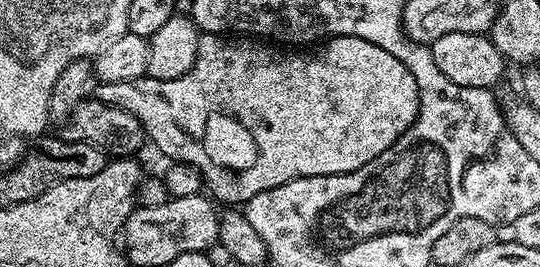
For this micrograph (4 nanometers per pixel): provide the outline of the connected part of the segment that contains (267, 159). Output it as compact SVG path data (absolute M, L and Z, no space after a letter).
M200 32L197 39L197 57L193 67L185 71L177 79L153 79L146 75L137 79L125 79L121 83L105 83L99 81L94 86L94 100L101 103L109 103L113 107L121 107L121 111L129 111L133 119L141 123L146 140L151 141L164 153L168 162L180 161L186 165L197 167L203 175L203 184L206 192L210 194L216 202L227 207L243 207L253 195L261 191L269 191L273 187L281 187L293 179L302 177L324 177L325 175L341 175L342 173L352 173L365 163L377 159L377 155L384 153L407 128L414 123L419 114L419 92L417 91L417 79L397 59L397 55L389 55L385 47L377 47L377 43L369 43L369 39L357 39L356 37L332 36L330 39L319 43L316 49L311 49L308 53L286 53L286 48L275 43L268 43L263 39L236 39L231 35L222 33Z

